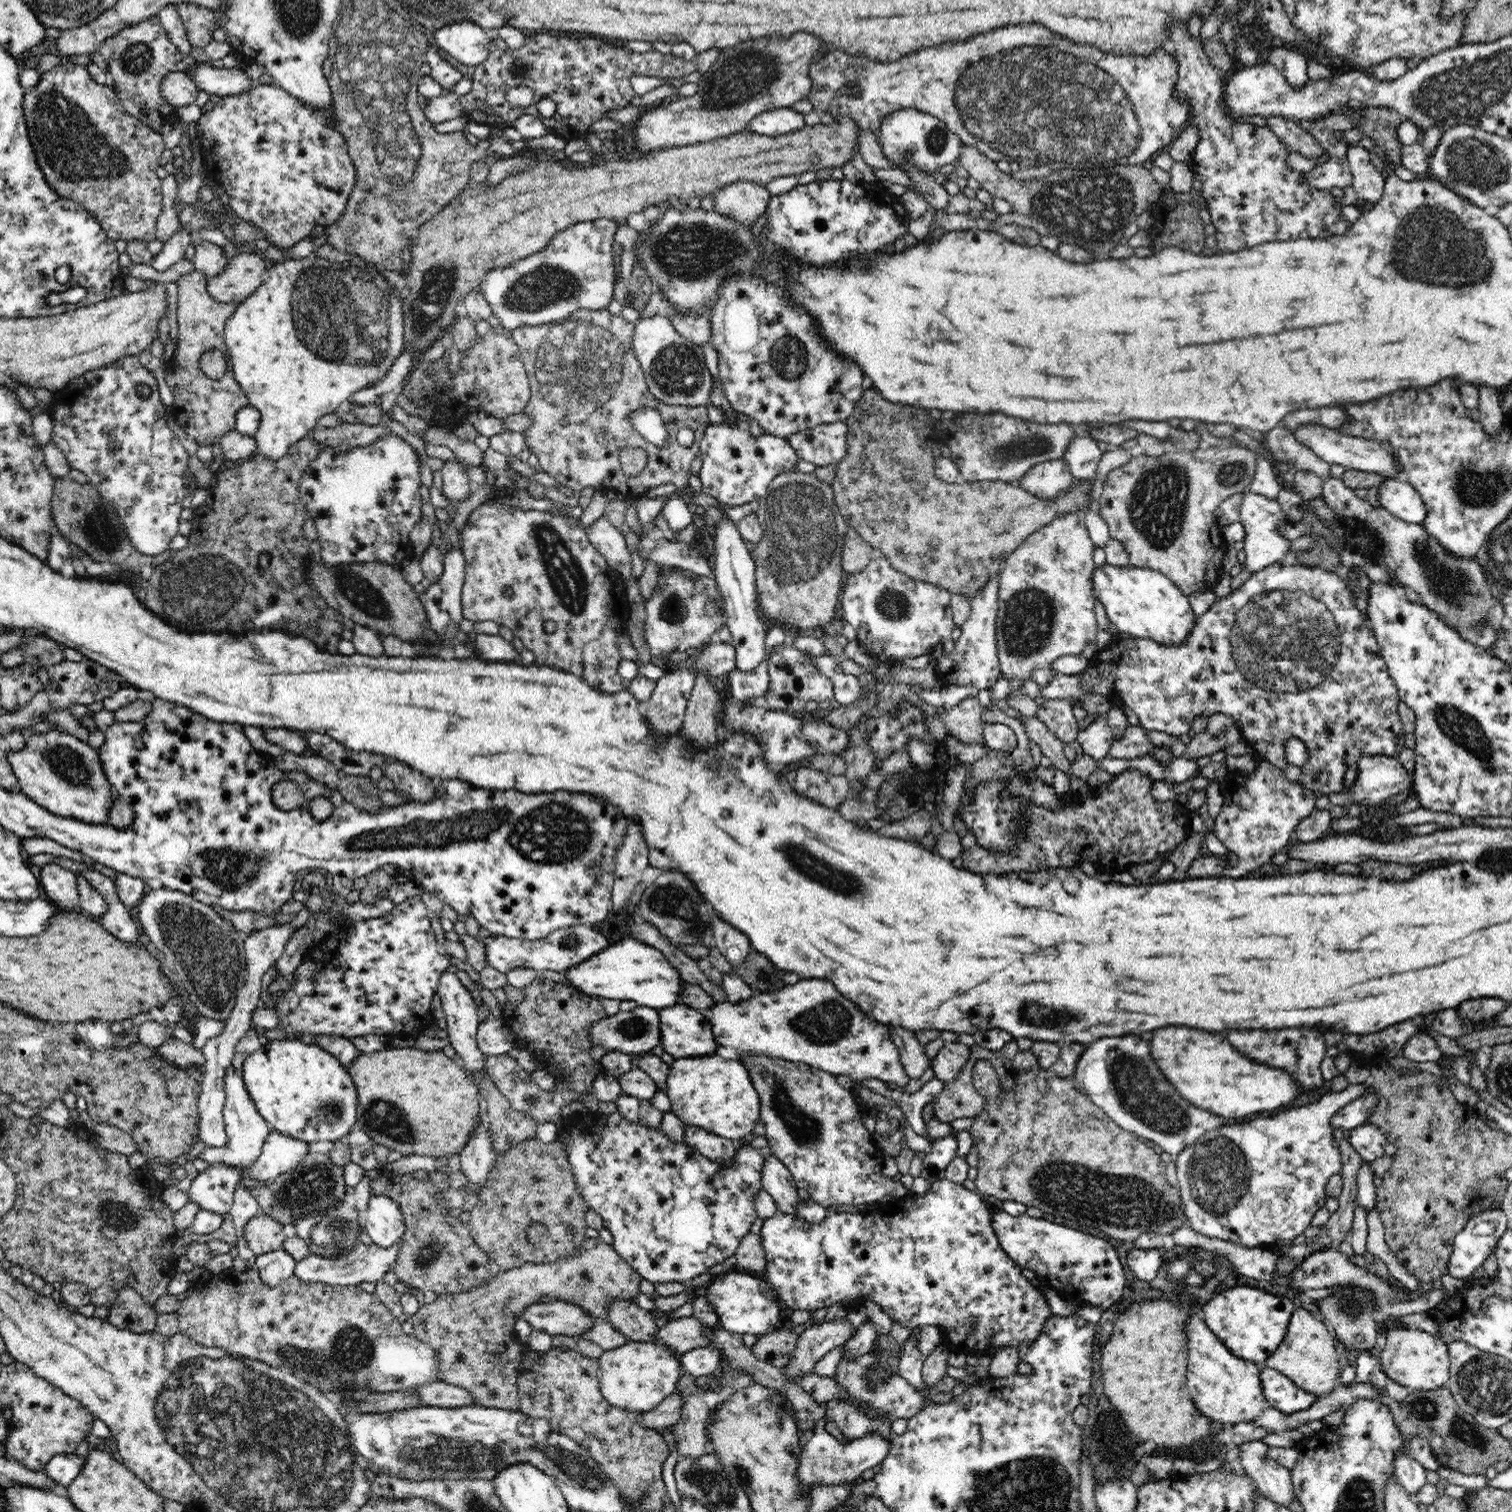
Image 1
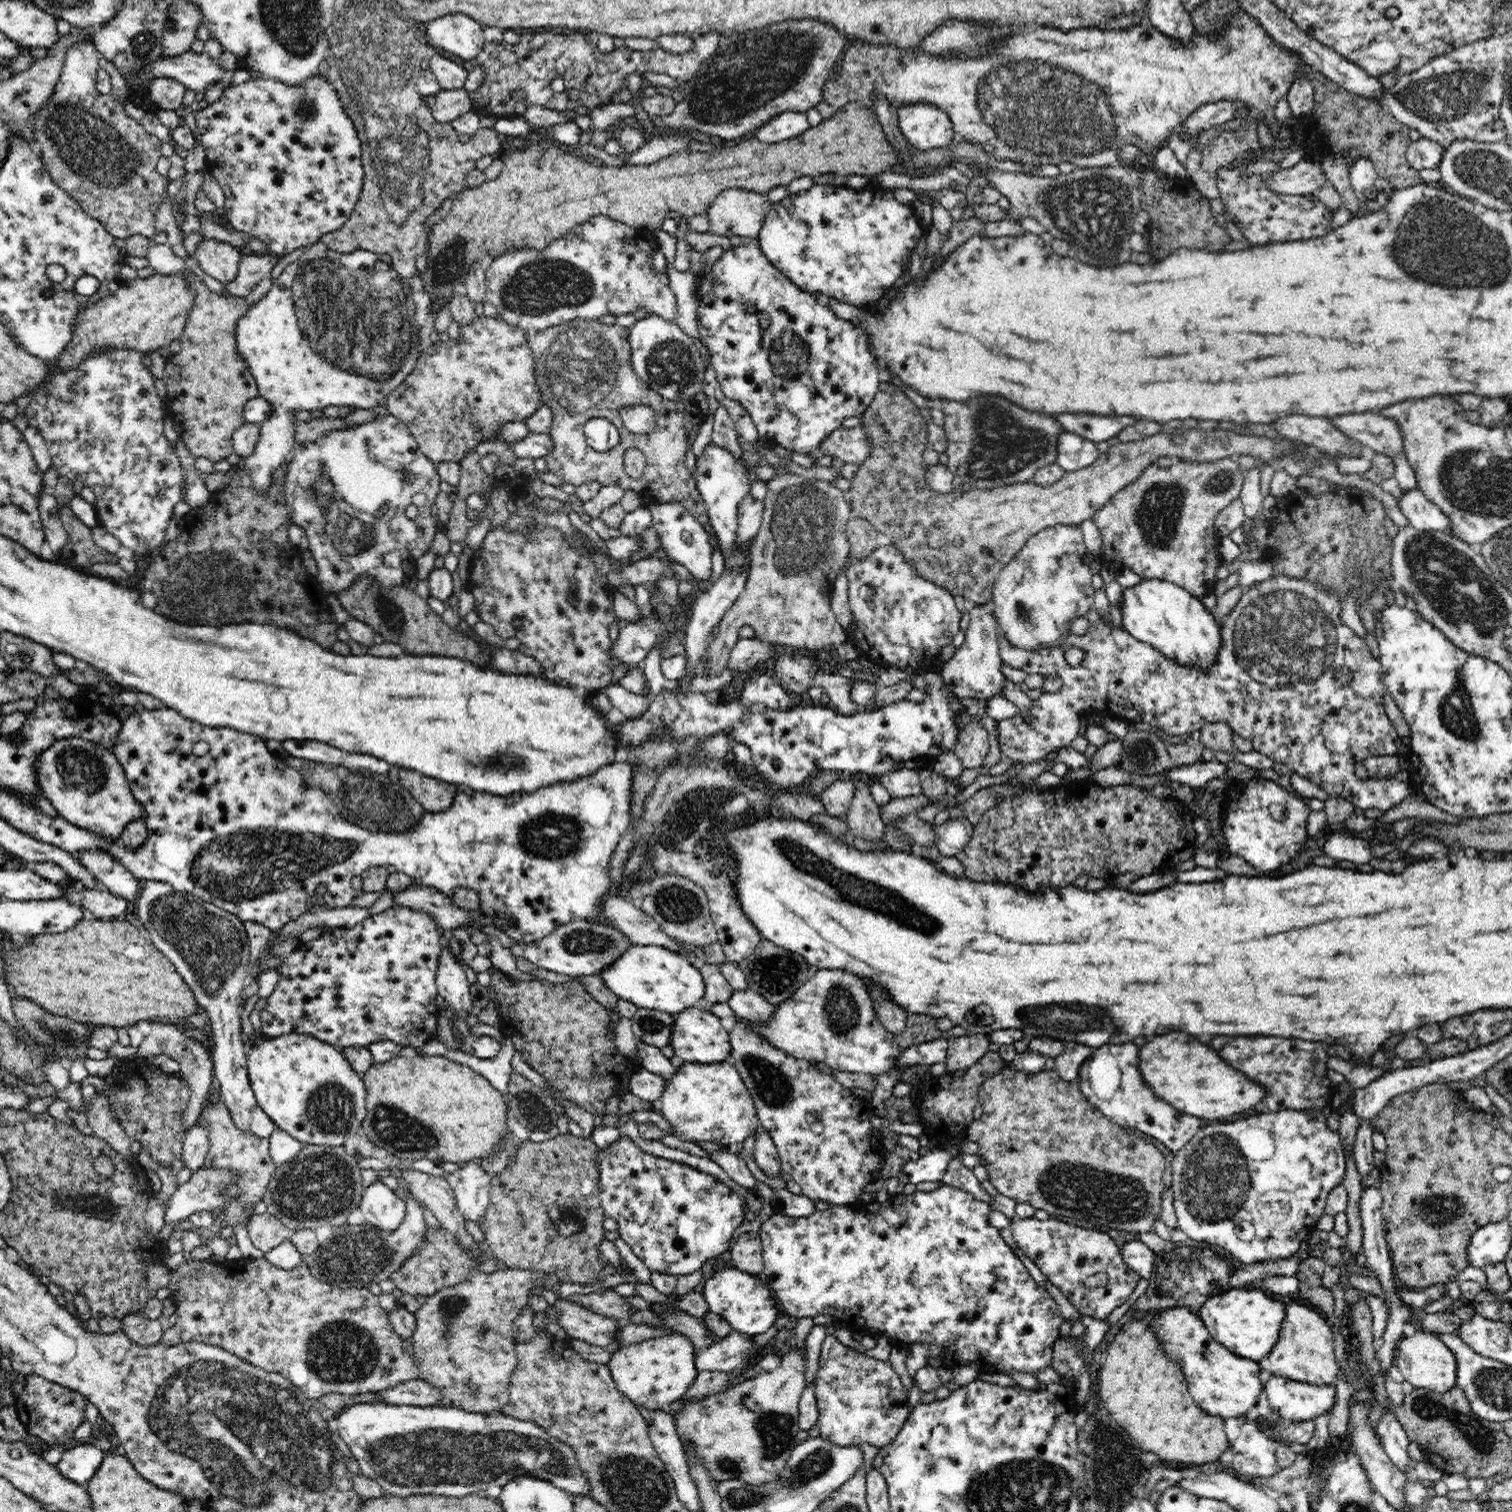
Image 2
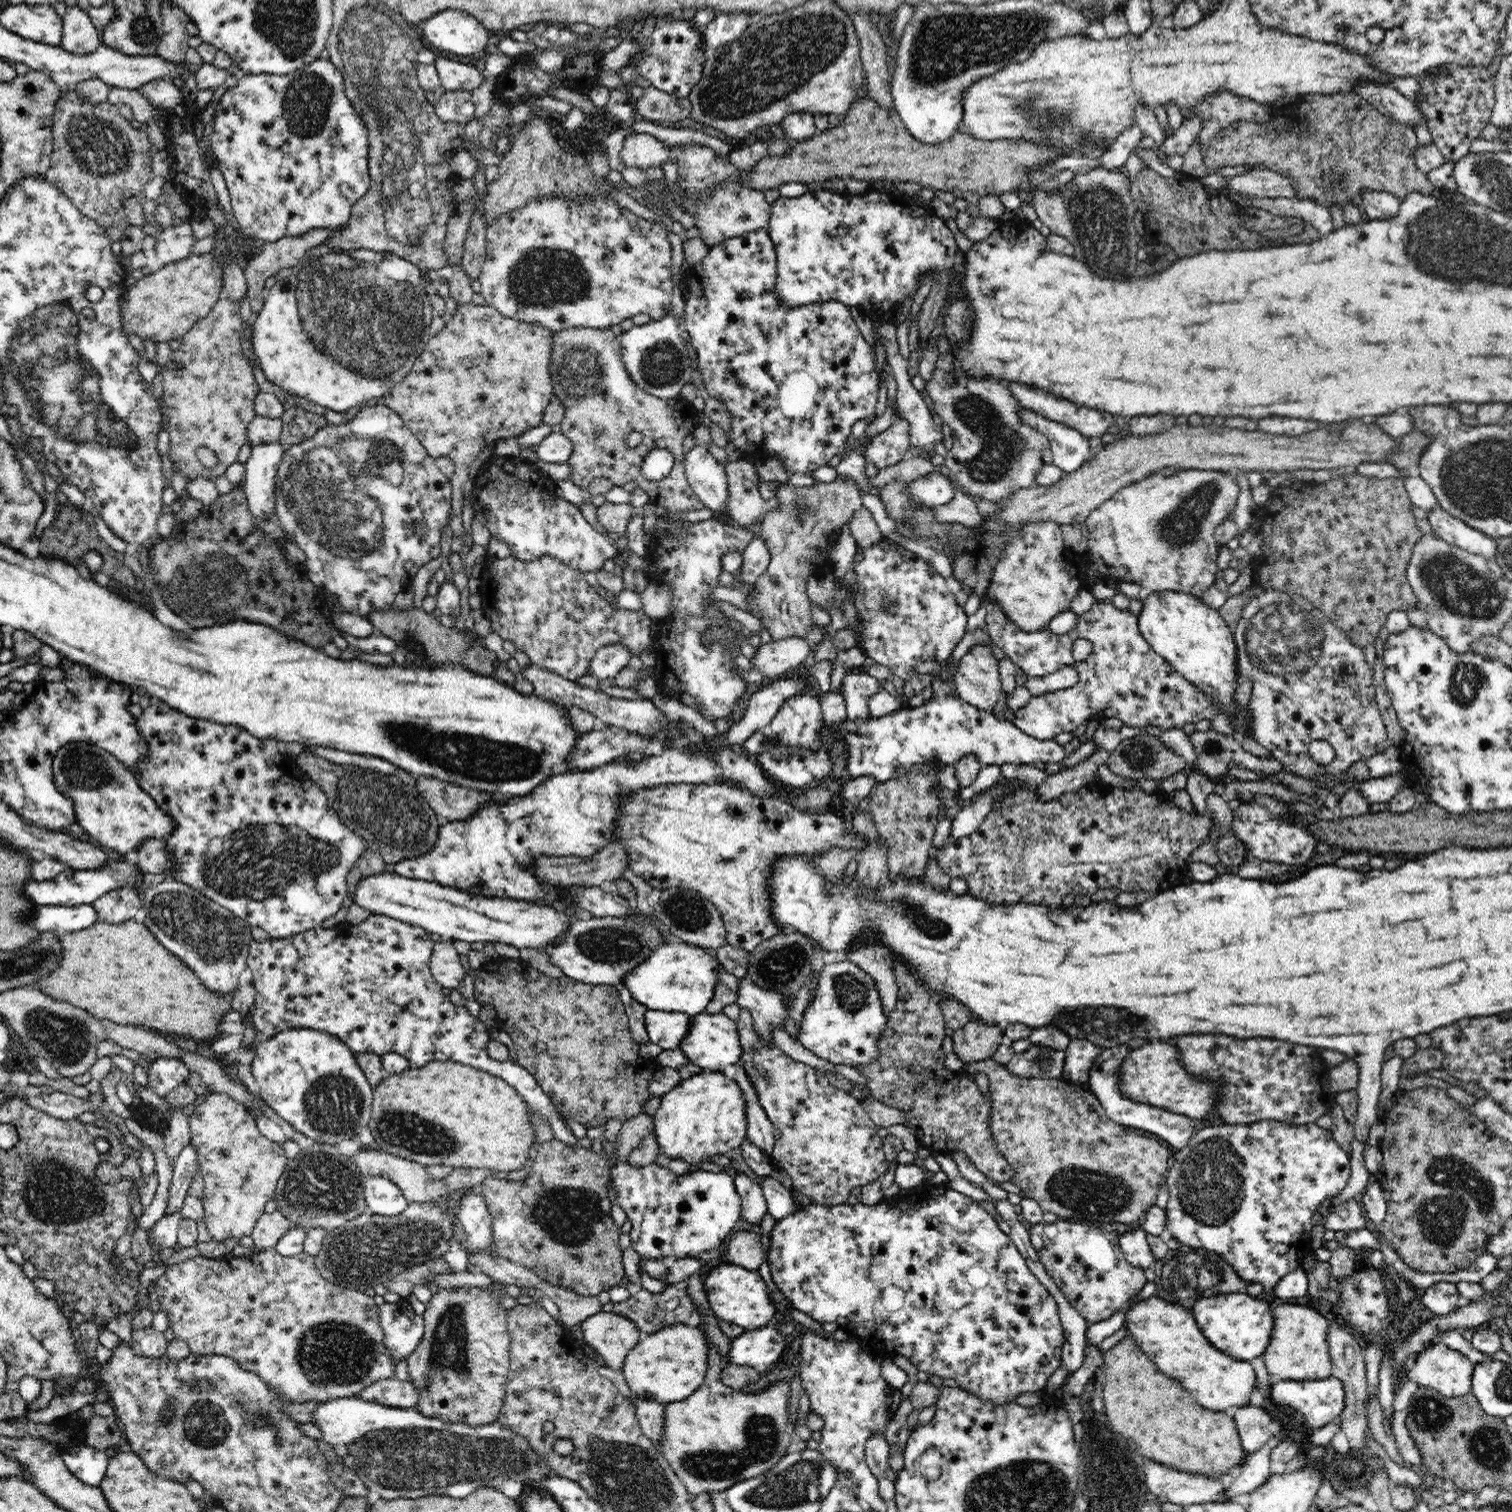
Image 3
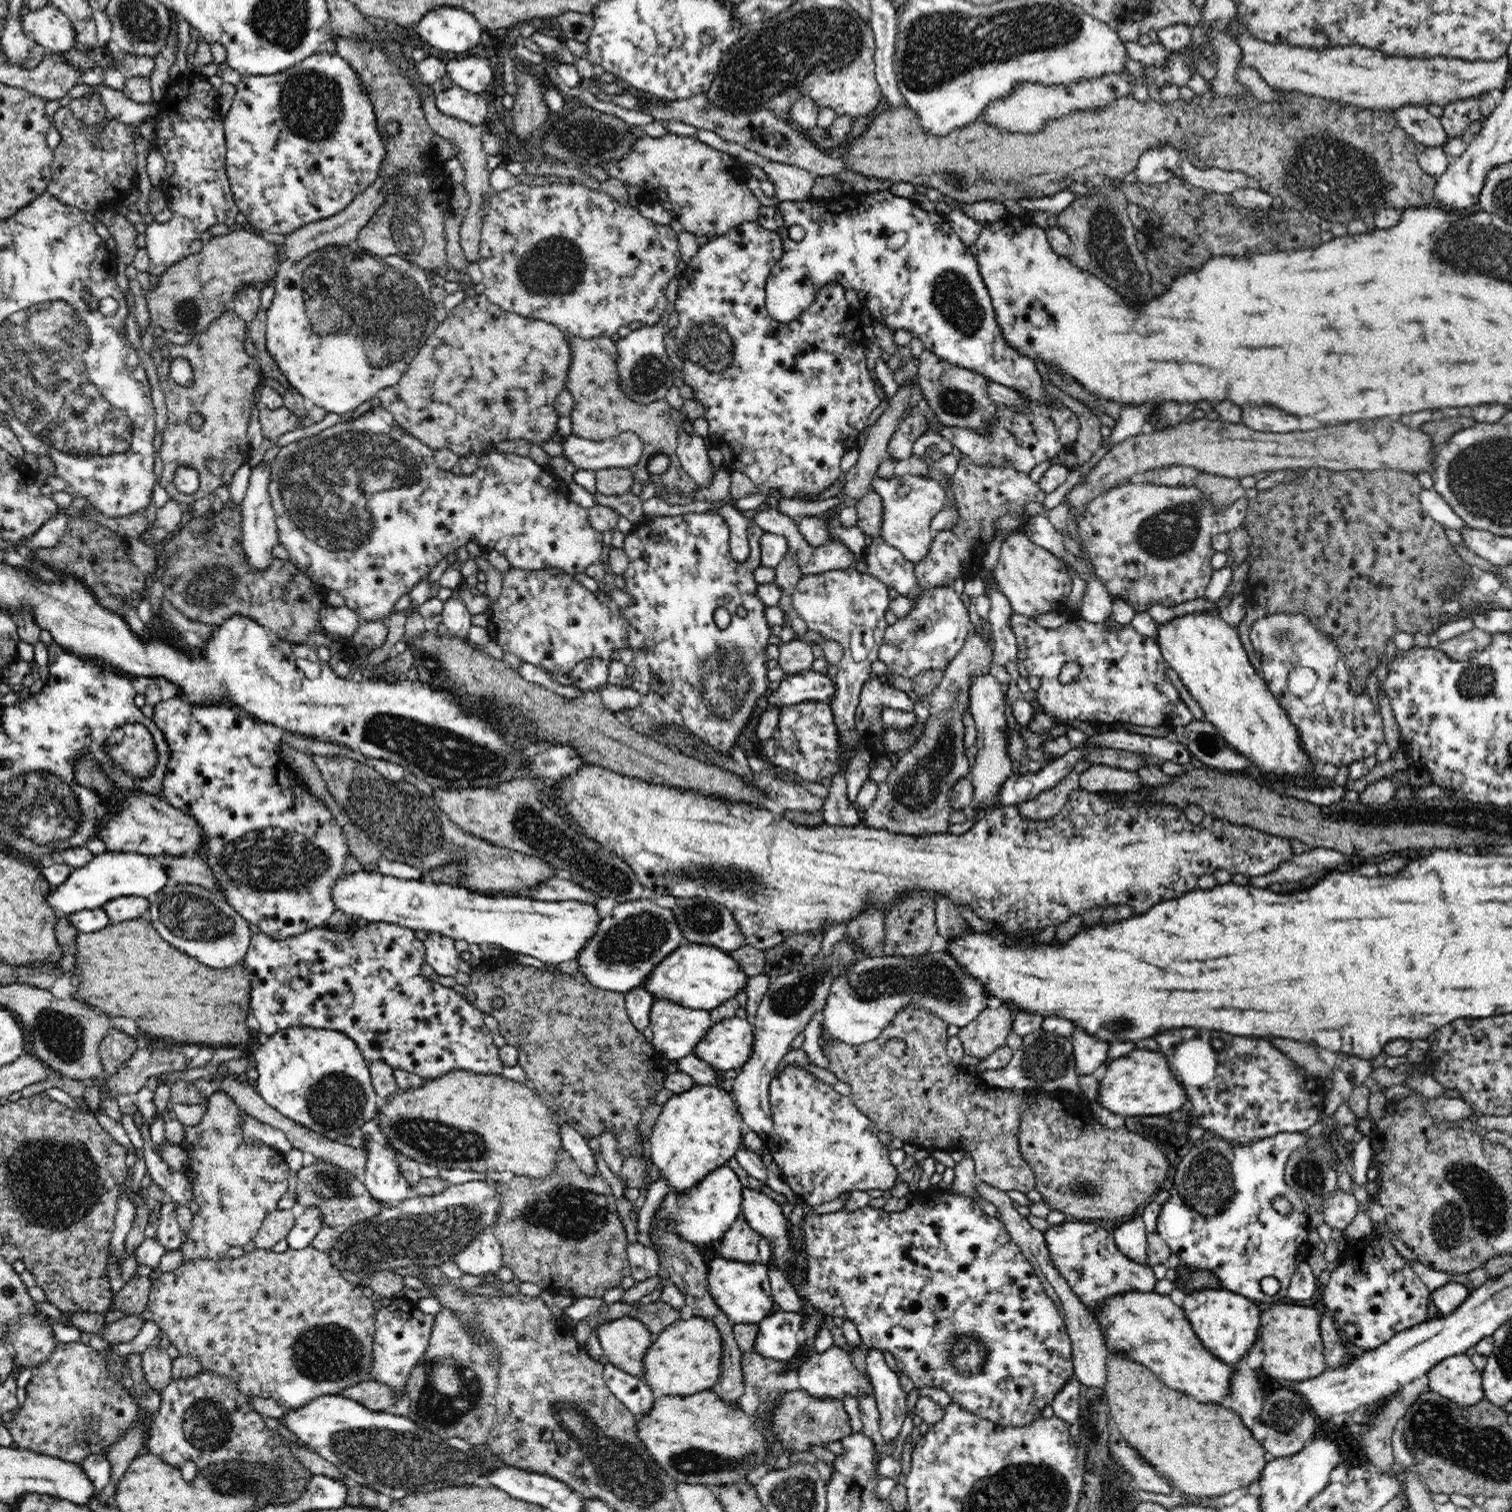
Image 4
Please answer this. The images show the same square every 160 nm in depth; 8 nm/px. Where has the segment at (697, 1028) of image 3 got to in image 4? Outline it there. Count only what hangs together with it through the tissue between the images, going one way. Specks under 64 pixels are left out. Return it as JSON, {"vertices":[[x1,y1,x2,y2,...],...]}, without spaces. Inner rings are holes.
{"vertices":[[730,1017,713,1025,694,1047,693,1053,718,1071,739,1070,751,1057,754,1044,751,1020]]}

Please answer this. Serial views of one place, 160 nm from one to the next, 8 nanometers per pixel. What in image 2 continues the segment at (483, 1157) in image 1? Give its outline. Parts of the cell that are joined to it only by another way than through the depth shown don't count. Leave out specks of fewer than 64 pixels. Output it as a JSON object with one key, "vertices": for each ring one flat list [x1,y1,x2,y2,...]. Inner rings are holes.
{"vertices":[[469,1160,453,1173,443,1176,453,1188,460,1215,478,1224,490,1206,490,1174,478,1160]]}

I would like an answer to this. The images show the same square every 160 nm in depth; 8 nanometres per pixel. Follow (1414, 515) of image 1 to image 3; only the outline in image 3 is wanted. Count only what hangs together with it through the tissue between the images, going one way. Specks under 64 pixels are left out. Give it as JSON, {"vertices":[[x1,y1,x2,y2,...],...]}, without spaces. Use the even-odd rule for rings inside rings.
{"vertices":[[1442,507,1428,511,1427,521,1444,542,1486,559,1495,558,1496,538,1490,538,1487,534,1468,526,1465,521,1452,516]]}

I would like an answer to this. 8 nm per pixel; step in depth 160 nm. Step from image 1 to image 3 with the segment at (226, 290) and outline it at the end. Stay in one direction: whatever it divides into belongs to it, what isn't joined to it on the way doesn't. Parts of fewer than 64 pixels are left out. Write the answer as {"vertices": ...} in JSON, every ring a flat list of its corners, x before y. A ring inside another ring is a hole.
{"vertices":[[345,224,344,226,338,226,338,228,332,228,332,230,326,230,325,228,314,229,306,234,302,234,302,236,288,236,280,238,280,240,276,242,263,242,263,245,260,246,262,250,260,256,252,258,243,270,247,282,247,299,250,302,253,314,257,315,258,312,262,310,265,299,264,292,266,291,264,282,266,282,270,276,276,275,285,268,296,266,296,263,302,260,308,251,312,248,316,248,316,246,326,244,326,239,329,239,334,233,341,231,344,227]]}

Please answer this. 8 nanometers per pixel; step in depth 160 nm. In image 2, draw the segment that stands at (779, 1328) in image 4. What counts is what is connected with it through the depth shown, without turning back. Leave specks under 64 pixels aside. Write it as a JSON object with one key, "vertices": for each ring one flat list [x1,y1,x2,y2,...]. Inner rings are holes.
{"vertices":[[732,1332,722,1337,720,1342,710,1345,708,1348,698,1350,695,1365,700,1372,739,1372,749,1369,748,1360,752,1355,757,1355,757,1350,752,1350,752,1337,745,1340,740,1337,740,1332]]}

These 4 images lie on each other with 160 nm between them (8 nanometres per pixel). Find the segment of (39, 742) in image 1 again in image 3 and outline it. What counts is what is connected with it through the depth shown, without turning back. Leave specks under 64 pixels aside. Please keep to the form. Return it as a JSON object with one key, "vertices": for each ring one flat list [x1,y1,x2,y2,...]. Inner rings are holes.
{"vertices":[[89,742,68,743,54,755,52,768,54,784,58,792,65,794,73,802,77,824,95,844,114,855,121,856,126,852,136,850,137,846,146,839,165,840,178,827,174,819,164,814,164,810,158,808,156,801,145,790,142,790,132,770,98,745]]}

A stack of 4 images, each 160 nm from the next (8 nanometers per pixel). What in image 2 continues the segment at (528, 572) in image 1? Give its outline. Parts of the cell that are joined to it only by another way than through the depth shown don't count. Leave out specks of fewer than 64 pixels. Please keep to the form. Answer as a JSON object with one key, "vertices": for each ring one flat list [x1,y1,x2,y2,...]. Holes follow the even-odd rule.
{"vertices":[[499,525,487,532,475,553,466,586,474,595,474,611,480,621,492,624,498,636,504,640,516,637,520,644,530,650,532,658,544,671,560,678,562,682,596,692,612,682,609,628,616,614,611,596,604,592,604,582,596,571,594,561,570,545,566,536,556,527,536,525,528,535,521,529,510,532],[515,619,522,622,518,628,512,626]]}

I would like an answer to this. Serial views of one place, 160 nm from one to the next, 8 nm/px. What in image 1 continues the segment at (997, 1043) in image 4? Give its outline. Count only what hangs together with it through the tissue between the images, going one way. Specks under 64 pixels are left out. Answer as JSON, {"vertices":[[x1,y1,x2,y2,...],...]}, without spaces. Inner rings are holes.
{"vertices":[[960,1041,945,1042,931,1060,935,1078,942,1083,952,1082,963,1070,970,1054,970,1046]]}

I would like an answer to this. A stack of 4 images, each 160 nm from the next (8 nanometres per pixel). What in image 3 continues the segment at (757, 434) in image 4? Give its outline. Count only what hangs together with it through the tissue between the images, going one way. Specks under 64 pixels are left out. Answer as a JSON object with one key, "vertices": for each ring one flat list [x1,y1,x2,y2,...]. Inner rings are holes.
{"vertices":[[767,229,746,232,734,238,728,238,725,242,712,245,708,255,693,269,685,271,685,282,683,290,688,292,685,300,684,321,682,331,685,333,691,350,693,351,694,366,699,369,705,385,706,397,718,398,727,406,731,414,731,436,729,441,741,452,739,460,750,459,755,463,758,459,773,459,774,456,783,458,780,463,786,472,800,472,800,474,812,473,819,466,828,463,836,454,844,452,847,446,847,438,851,435,852,425,856,420,868,418,874,414,874,408,878,404,878,372,876,372,876,360,874,360,874,350,872,345,864,339,852,315,850,309,845,304,836,300,826,302,813,302,804,308,794,308,785,310,778,305,776,297,776,274,777,257,774,244]]}

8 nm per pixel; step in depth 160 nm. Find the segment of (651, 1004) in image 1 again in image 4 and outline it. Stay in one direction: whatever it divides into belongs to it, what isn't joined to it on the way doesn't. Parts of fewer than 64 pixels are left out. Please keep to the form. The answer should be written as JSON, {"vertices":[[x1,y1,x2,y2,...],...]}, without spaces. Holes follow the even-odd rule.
{"vertices":[[686,942,654,967,642,987,655,999,665,998,692,1010,711,1011,724,1001,736,998,740,991,745,991,747,980,748,976,728,951,716,946]]}

